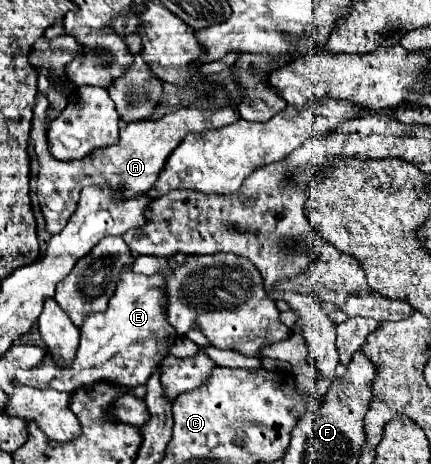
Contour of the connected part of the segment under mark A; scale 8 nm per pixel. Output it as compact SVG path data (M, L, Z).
M43 94L37 98L35 114L37 118L33 120L33 130L31 130L31 140L35 142L35 152L39 158L39 174L37 174L37 198L39 206L45 216L45 226L49 234L57 234L63 230L71 214L77 210L79 194L86 186L107 186L113 190L115 198L129 198L137 196L141 192L147 192L159 172L165 166L167 156L181 144L181 140L191 134L191 132L207 132L207 130L217 130L223 128L225 124L231 124L237 120L237 112L231 108L217 108L217 110L197 110L197 108L177 108L175 112L167 114L161 120L143 120L143 122L133 122L125 124L119 134L119 144L103 148L101 152L97 150L93 156L73 162L59 162L53 160L53 156L47 150L45 142L45 112L47 112L47 100Z

